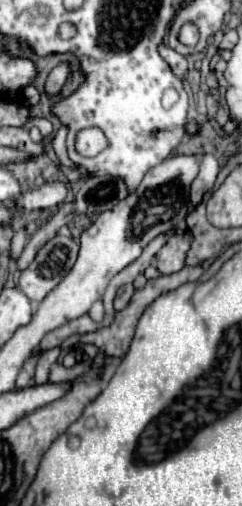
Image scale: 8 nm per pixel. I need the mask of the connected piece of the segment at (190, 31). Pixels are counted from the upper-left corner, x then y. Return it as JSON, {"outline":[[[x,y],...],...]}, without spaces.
{"outline":[[[184,24],[182,30],[180,30],[180,40],[186,44],[186,46],[194,46],[196,44],[196,26],[194,24]]]}

